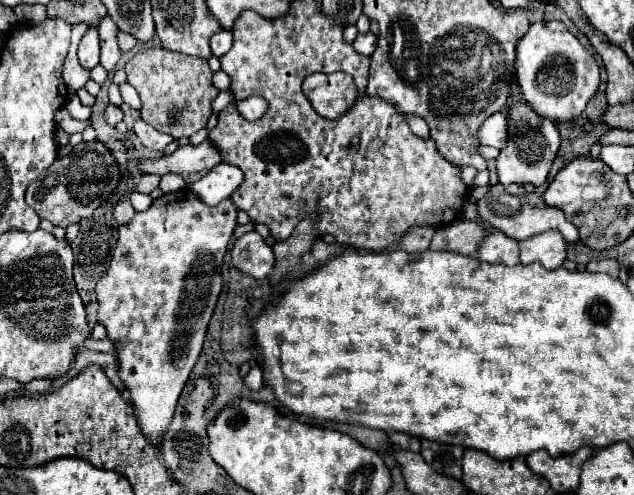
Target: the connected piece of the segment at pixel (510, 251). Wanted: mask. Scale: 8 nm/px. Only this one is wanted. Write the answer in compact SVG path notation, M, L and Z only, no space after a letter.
M499 230L485 236L477 244L477 258L489 264L505 264L515 266L519 264L519 244L517 240L501 234Z

